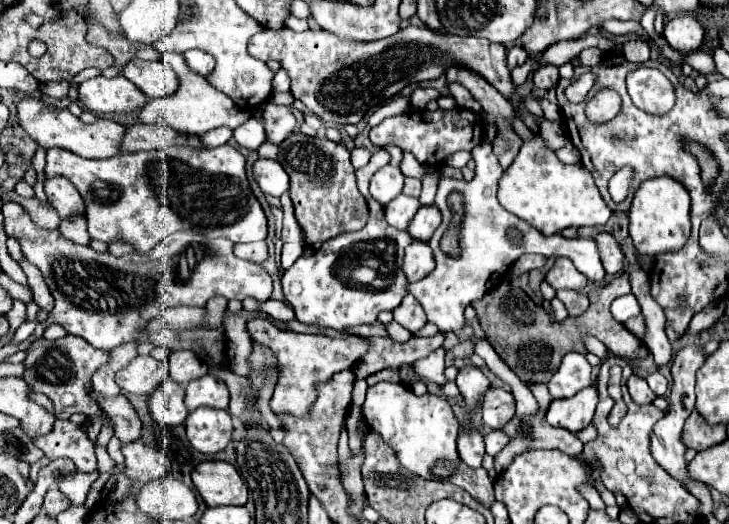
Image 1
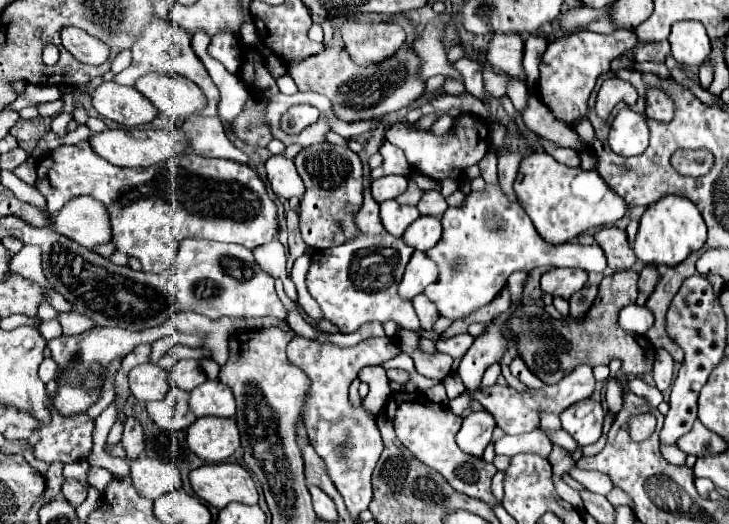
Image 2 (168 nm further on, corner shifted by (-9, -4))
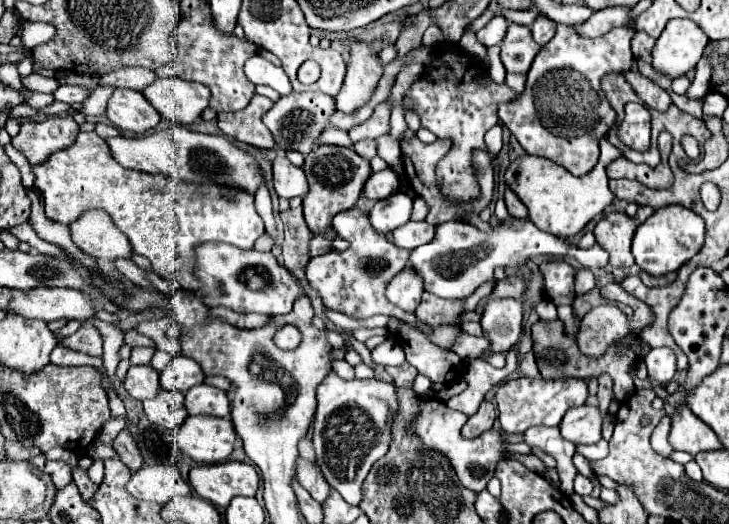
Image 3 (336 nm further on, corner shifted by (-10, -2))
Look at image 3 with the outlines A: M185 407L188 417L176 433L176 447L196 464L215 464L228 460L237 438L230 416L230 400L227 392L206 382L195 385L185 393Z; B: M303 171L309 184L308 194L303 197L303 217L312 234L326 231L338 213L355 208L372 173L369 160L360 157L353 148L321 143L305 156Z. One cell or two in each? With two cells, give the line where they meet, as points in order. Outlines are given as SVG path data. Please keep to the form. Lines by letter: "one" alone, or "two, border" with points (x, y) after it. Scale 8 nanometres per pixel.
A: two, border (189, 416), (207, 414), (228, 418)
B: one

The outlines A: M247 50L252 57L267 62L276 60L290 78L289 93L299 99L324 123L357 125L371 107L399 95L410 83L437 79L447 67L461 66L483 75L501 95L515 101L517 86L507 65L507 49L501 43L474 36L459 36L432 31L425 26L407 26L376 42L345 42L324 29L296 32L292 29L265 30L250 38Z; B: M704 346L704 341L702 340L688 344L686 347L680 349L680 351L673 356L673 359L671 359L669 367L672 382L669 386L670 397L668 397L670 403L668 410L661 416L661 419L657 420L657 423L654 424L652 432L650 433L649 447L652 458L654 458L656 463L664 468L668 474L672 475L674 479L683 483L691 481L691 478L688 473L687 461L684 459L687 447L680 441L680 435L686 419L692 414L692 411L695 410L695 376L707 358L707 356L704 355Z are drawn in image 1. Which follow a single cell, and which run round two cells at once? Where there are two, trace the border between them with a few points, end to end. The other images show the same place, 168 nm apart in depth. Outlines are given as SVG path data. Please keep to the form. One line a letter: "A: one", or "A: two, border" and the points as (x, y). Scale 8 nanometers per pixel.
A: one
B: one

